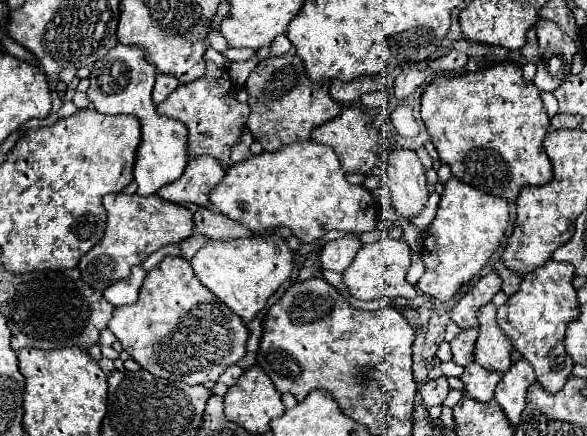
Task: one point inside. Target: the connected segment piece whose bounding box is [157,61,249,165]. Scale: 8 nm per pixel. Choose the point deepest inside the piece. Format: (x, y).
(208, 107)

